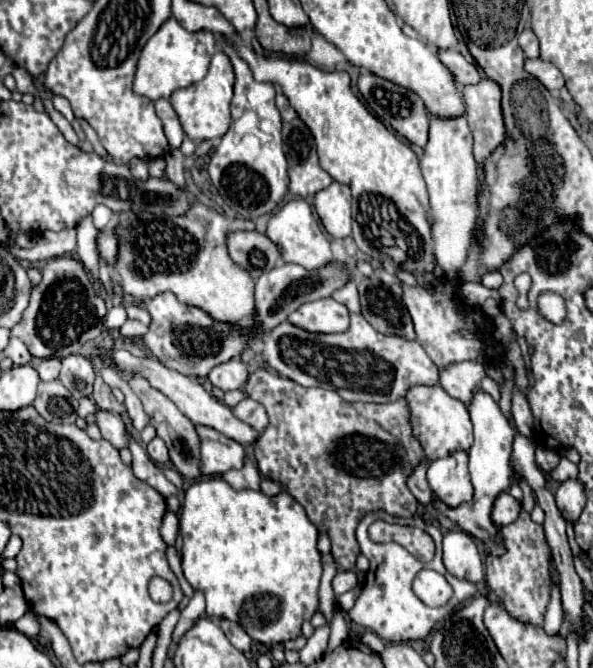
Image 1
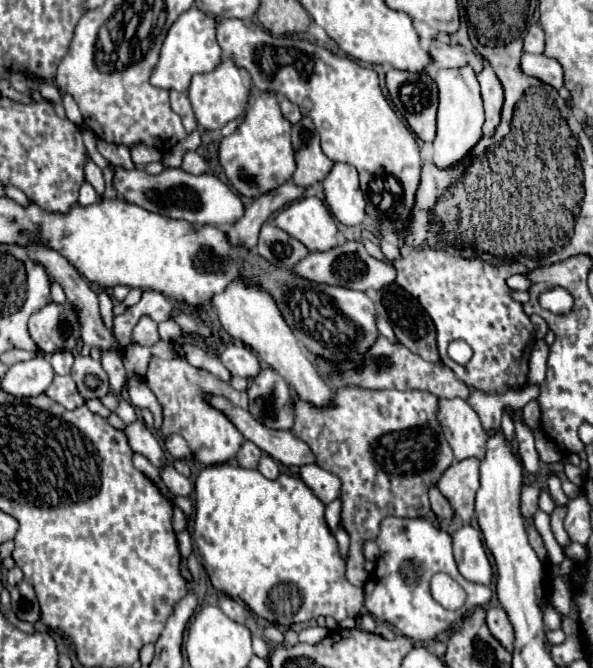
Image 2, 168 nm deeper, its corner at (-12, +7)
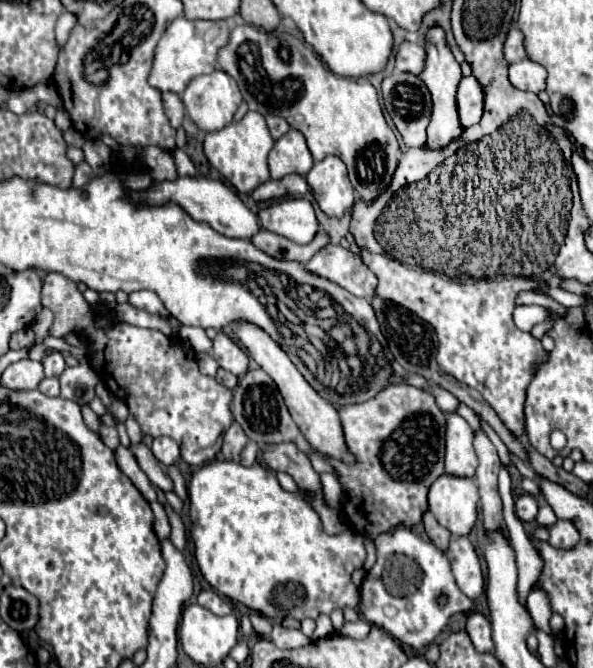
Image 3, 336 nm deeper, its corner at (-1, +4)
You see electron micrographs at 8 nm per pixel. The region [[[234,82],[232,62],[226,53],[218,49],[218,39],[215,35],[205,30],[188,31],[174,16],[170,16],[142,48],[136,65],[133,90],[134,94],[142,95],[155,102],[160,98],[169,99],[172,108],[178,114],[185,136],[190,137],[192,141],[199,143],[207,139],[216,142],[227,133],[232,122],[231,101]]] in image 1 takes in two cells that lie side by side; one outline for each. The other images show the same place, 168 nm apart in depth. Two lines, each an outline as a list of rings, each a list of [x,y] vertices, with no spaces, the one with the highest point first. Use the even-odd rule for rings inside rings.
[[[170,16],[148,39],[137,61],[134,94],[155,101],[169,99],[174,91],[198,83],[208,74],[212,56],[218,50],[218,39],[209,31],[188,31],[174,16]]]
[[[221,49],[216,50],[210,61],[208,74],[204,79],[190,87],[178,89],[169,97],[172,108],[178,114],[180,125],[185,136],[190,137],[194,142],[209,140],[216,142],[227,133],[231,118],[231,101],[235,74],[232,62],[228,55]]]

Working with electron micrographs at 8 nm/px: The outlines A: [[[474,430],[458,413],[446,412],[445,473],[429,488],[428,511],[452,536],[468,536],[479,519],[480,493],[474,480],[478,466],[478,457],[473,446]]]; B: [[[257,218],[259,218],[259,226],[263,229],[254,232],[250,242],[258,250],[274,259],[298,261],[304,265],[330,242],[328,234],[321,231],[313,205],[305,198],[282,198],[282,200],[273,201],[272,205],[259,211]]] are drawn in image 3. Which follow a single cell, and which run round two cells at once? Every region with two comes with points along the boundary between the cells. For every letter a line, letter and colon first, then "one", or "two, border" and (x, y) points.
A: two, border (445, 473), (471, 476), (473, 478)
B: two, border (263, 229), (276, 232), (298, 244), (309, 242), (320, 230)

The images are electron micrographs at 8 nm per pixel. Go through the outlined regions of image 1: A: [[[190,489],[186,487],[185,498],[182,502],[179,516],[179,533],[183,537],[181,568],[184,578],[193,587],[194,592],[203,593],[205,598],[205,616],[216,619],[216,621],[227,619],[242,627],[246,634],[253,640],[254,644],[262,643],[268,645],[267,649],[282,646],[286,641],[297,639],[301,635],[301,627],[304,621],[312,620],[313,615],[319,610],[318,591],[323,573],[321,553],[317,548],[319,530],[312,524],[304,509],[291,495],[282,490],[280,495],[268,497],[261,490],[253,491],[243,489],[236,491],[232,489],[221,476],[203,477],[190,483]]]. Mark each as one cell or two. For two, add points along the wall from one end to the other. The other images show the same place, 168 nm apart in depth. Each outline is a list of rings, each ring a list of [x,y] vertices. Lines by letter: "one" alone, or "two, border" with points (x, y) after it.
A: one

